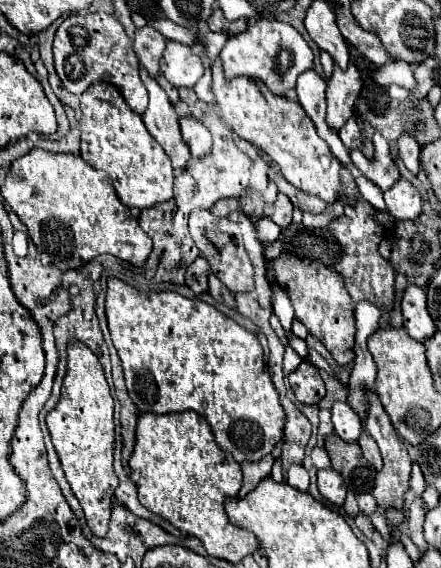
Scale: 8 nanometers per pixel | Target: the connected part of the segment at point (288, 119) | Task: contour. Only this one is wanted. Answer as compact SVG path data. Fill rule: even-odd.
M211 63L213 69L213 93L215 101L221 107L221 119L245 141L261 147L277 165L283 177L303 189L305 193L321 197L327 205L333 205L341 199L341 163L333 153L329 153L329 145L321 141L317 129L313 129L313 121L309 121L307 113L299 103L289 101L285 97L273 95L261 81L237 77L225 81L221 63Z

